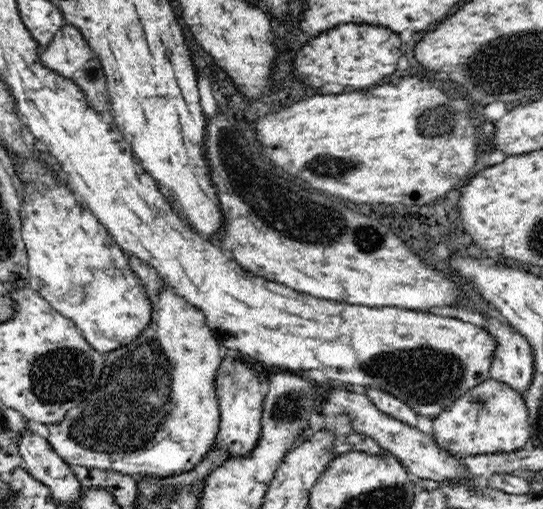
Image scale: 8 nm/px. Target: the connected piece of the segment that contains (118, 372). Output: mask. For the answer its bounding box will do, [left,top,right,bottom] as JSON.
[48,285,223,479]

